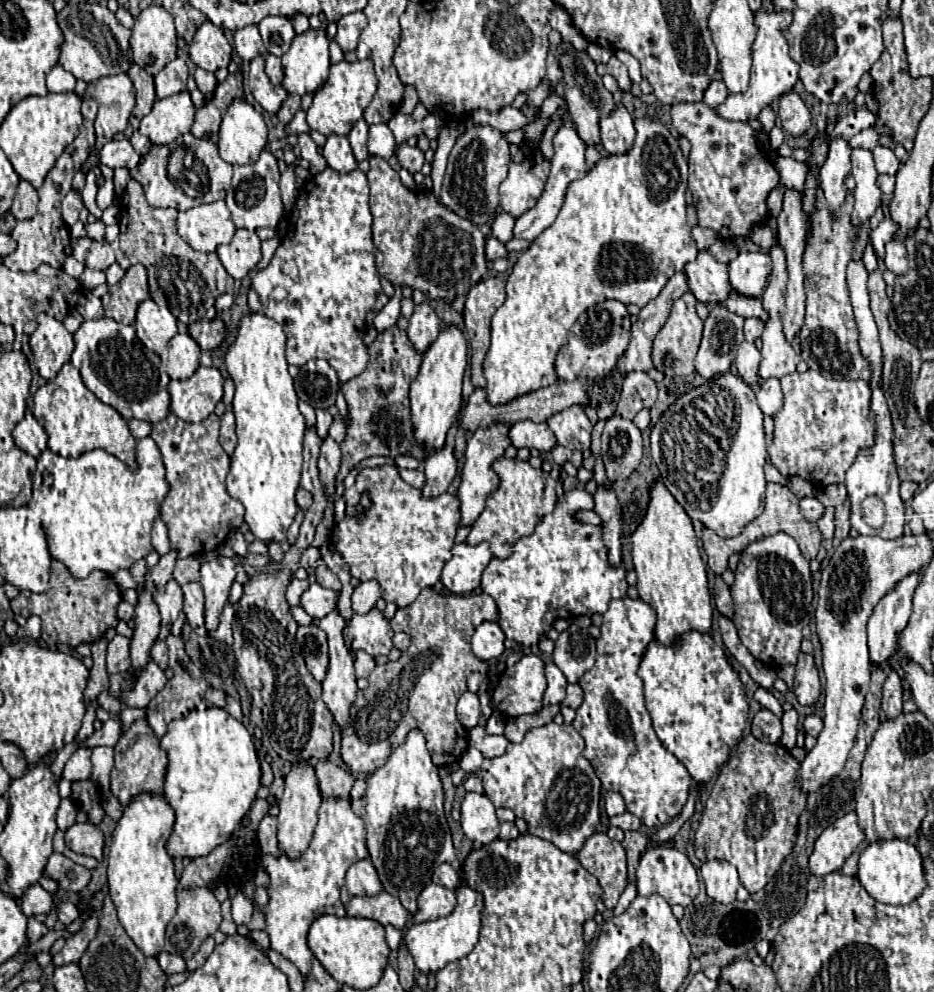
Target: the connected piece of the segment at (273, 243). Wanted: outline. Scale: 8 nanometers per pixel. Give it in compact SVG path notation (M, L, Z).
M273 237L273 239L269 239L269 241L263 241L263 243L261 243L263 257L261 257L261 261L257 263L257 267L259 267L259 269L263 269L263 267L271 261L271 257L273 257L273 253L275 253L277 245L279 245L279 237Z

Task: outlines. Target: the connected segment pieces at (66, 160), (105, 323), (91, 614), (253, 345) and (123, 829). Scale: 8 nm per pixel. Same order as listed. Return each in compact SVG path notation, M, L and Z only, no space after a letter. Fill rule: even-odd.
M83 133L79 135L79 141L75 141L73 145L69 145L65 149L65 153L59 157L55 169L51 169L51 173L45 177L45 183L39 187L39 211L33 219L27 219L27 221L19 221L15 225L15 229L11 231L11 237L15 239L17 243L17 249L7 255L3 259L3 265L7 265L9 269L15 269L15 271L35 271L39 265L47 263L51 267L61 267L65 257L71 255L71 241L69 241L69 227L63 223L61 219L61 201L63 197L71 191L71 181L73 181L73 175L75 171L79 169L79 165L87 159L89 155L89 143L85 145L83 139L85 137Z
M109 317L83 321L75 339L73 365L79 369L83 383L91 389L103 403L115 407L125 419L143 419L157 423L169 415L169 375L165 373L159 355L149 351L139 341L139 351L133 351L133 327L117 323Z
M52 561L50 578L52 585L45 593L32 593L23 590L18 597L11 600L11 609L15 614L23 616L39 615L43 621L43 641L53 645L69 645L77 647L79 643L93 643L109 627L117 627L117 605L121 603L121 591L115 585L113 577L103 571L93 571L85 579L75 579L69 569L61 561Z
M247 313L239 321L237 337L225 353L225 369L235 385L233 397L233 413L237 421L237 437L239 443L235 453L231 455L231 471L227 477L227 491L231 497L243 503L245 521L251 533L261 541L285 541L285 529L293 523L297 505L295 491L301 479L301 463L303 463L303 435L305 435L305 419L297 409L297 395L293 389L293 379L287 373L285 361L285 331L283 327L263 315L263 313Z
M135 797L113 831L113 843L107 853L107 885L109 897L115 903L119 923L133 943L147 955L157 957L165 943L165 927L177 911L175 887L177 877L173 859L165 843L175 823L175 811L159 797Z

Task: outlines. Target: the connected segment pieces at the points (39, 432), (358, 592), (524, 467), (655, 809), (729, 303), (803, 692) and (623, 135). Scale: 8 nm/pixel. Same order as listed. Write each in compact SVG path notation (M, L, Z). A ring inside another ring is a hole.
M27 411L23 421L19 421L17 427L13 429L13 439L15 439L15 445L21 451L29 453L31 457L39 457L47 449L47 433L35 421L31 411Z
M363 581L361 585L355 587L355 591L351 595L353 613L367 613L379 597L381 597L379 583L377 581Z
M499 457L493 461L491 469L499 475L499 487L487 497L485 509L479 515L479 519L471 525L471 533L467 537L467 545L477 545L481 541L487 541L491 545L491 553L497 559L505 559L511 555L511 545L519 539L531 533L535 525L555 509L557 495L555 495L555 481L549 473L543 473L541 469L533 469L527 461L519 459L505 459Z
M631 597L615 599L609 603L609 609L603 613L601 637L597 639L595 667L587 671L579 681L585 697L573 721L573 727L585 739L583 757L589 759L589 763L597 771L597 777L601 779L603 787L607 791L617 791L625 799L627 811L637 819L641 819L641 823L647 829L661 827L671 819L675 819L681 813L693 783L685 765L673 753L669 753L663 747L663 743L657 739L651 727L649 711L645 709L643 703L643 681L639 681L637 669L639 669L639 657L643 657L643 649L647 647L647 641L651 641L653 637L653 629L655 629L655 609L649 603Z
M731 293L725 301L721 301L721 305L725 305L729 311L733 311L741 317L759 317L763 321L763 307L759 305L759 299Z
M801 653L795 669L797 669L797 675L795 675L797 701L801 705L815 705L821 695L821 681L819 681L819 673L817 673L813 655Z
M617 103L617 107L599 121L599 133L607 153L625 153L635 139L633 117L621 103Z

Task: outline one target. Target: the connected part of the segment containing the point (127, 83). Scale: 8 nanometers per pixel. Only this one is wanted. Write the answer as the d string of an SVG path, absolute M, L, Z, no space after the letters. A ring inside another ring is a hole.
M127 73L101 77L95 85L93 97L99 103L95 125L103 129L103 135L111 139L115 133L125 131L135 107L135 89Z

